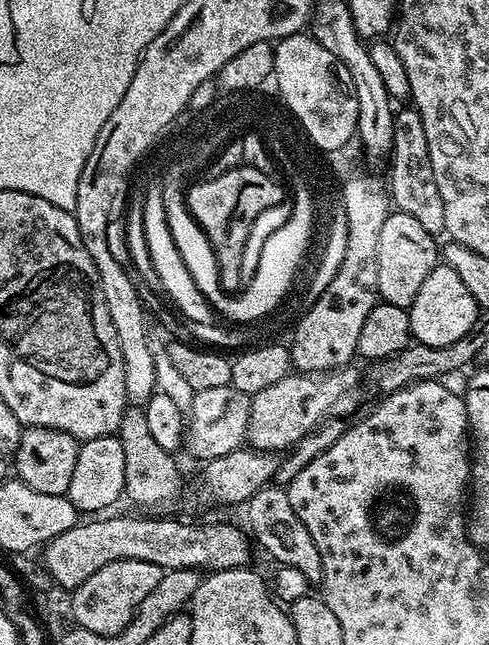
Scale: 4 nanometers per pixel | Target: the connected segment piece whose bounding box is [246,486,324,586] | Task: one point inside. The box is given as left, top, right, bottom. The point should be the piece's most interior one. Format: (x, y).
(271, 520)

